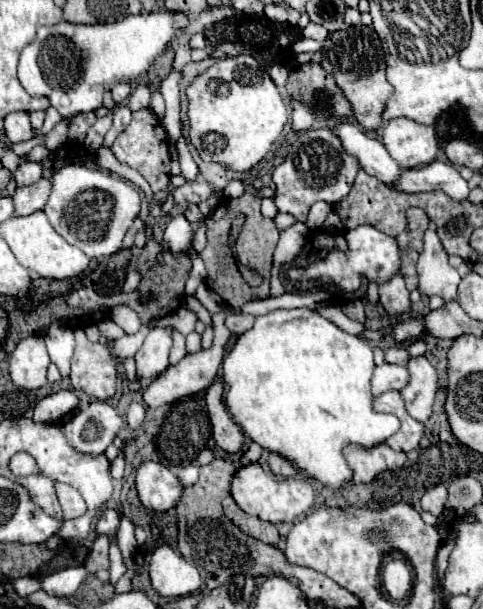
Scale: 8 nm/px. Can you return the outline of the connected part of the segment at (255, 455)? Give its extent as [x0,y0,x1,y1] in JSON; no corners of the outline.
[236,442,262,466]

